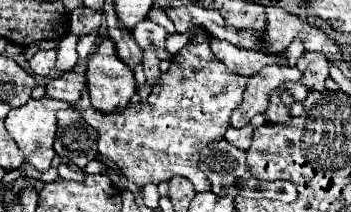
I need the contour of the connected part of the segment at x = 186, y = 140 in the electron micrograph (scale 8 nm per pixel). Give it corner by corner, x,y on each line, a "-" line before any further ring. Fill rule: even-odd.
199,29
181,49
181,55
171,61
171,69
161,75
161,81
153,87
147,101
137,107
129,105
123,113
105,115
93,109
87,89
83,89
83,95
73,107
99,131
99,153
117,163
123,175
133,183
159,185
161,181
181,175
195,185
195,191
211,191
209,179
197,167
199,151
207,143
223,139
231,111
239,107
245,83
247,77
233,75
217,61
205,31
-
135,173
147,173
149,177
135,177

